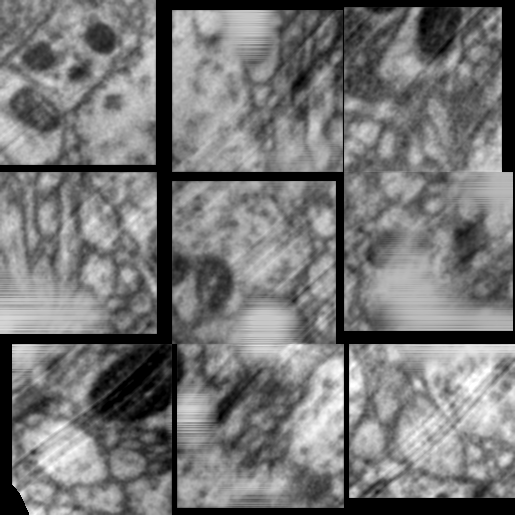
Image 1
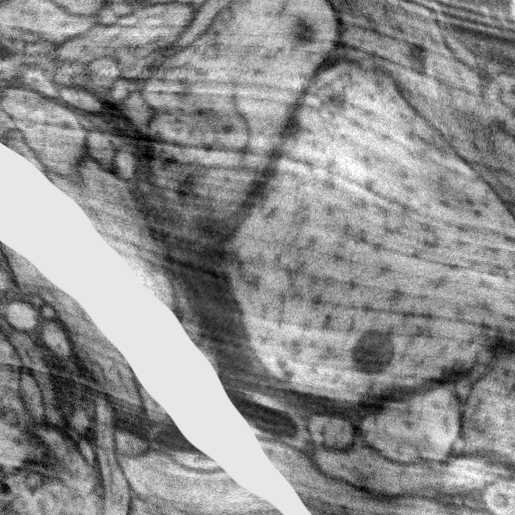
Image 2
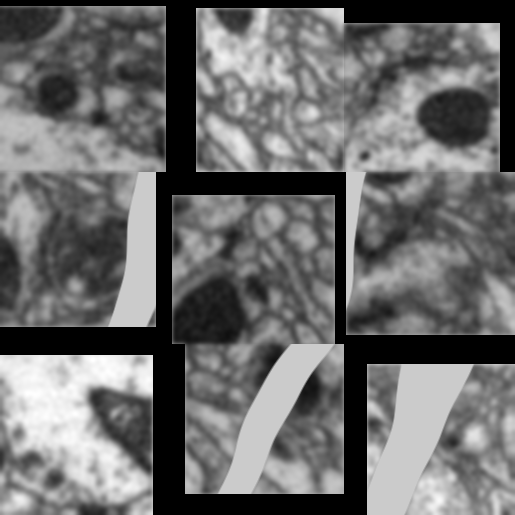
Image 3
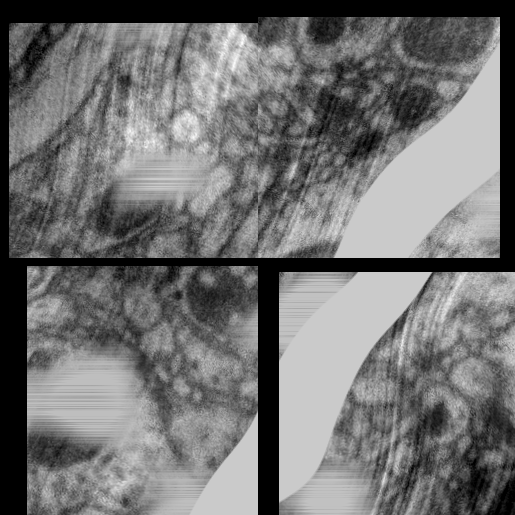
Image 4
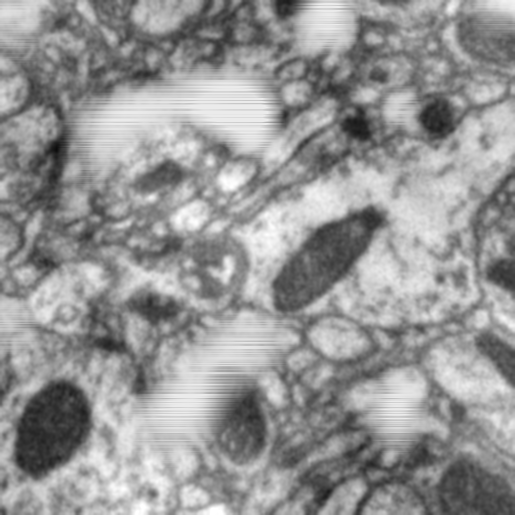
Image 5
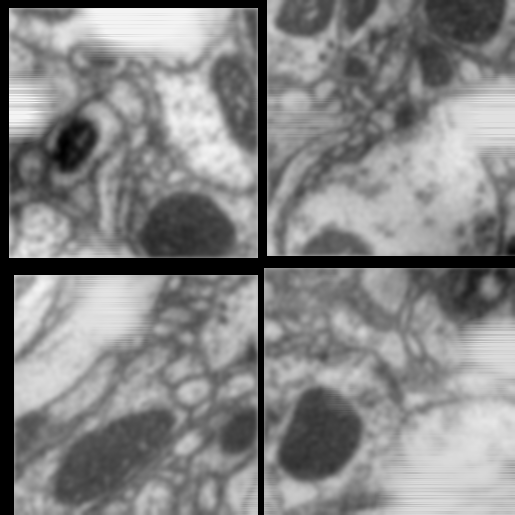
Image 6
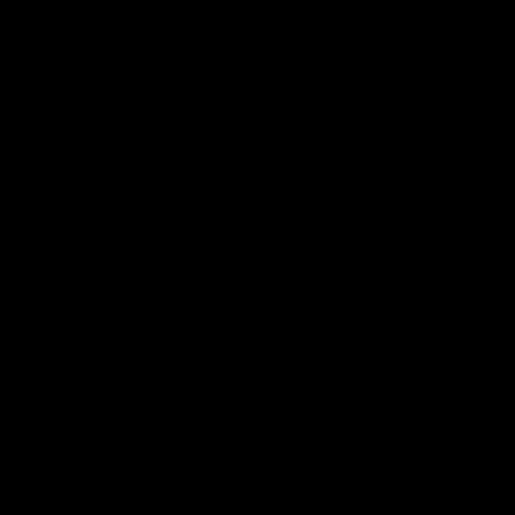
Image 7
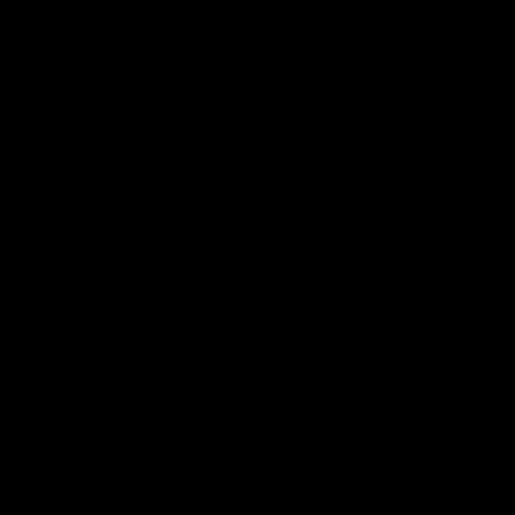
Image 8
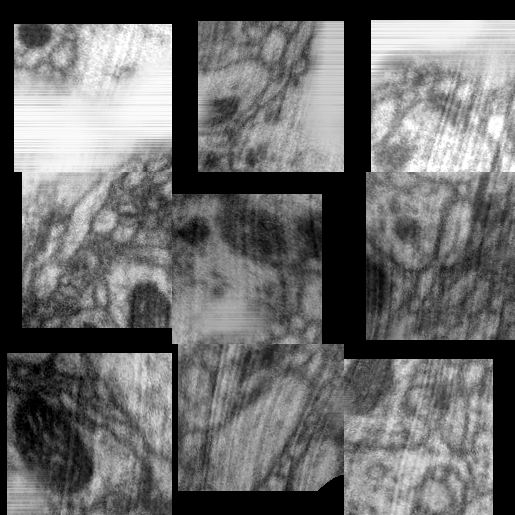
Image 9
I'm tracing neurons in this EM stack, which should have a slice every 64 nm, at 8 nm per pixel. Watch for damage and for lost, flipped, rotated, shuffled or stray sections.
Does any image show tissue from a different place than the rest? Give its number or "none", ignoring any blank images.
2

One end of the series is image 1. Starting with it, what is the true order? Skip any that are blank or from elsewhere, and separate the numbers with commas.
1, 9, 5, 3, 4, 6

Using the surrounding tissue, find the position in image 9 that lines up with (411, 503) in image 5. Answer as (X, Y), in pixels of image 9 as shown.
(406, 255)

